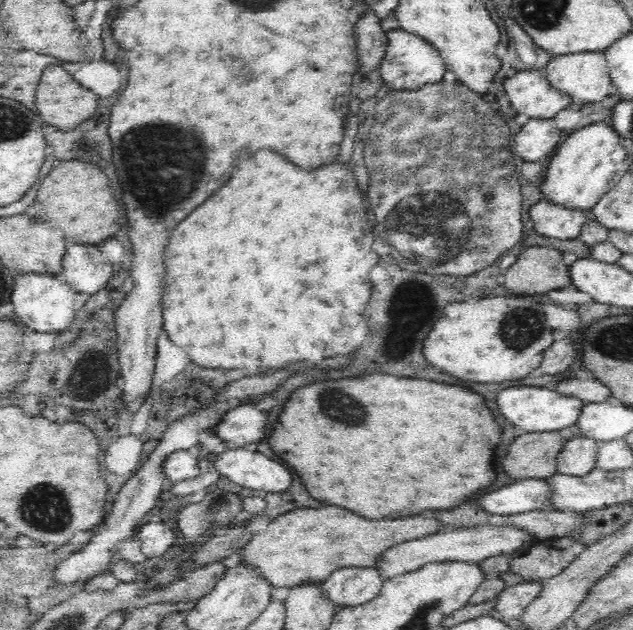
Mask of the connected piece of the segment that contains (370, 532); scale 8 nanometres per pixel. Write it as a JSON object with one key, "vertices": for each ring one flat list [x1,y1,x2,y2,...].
{"vertices":[[327,505,319,509,303,507,279,515,265,531,252,535,247,545,240,550,240,564,256,569,272,587,290,588,307,580,324,582,334,571,343,567,371,567,376,562,377,556,388,547,447,529,443,523,437,523,435,519,423,519,421,515,401,517,401,519,367,519,335,505]]}

